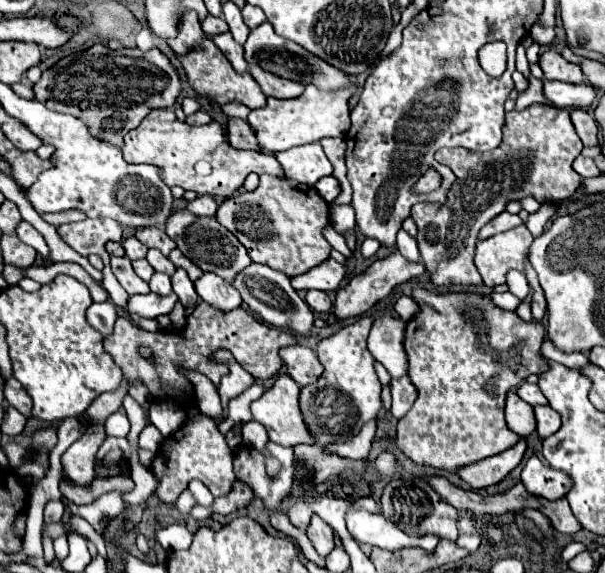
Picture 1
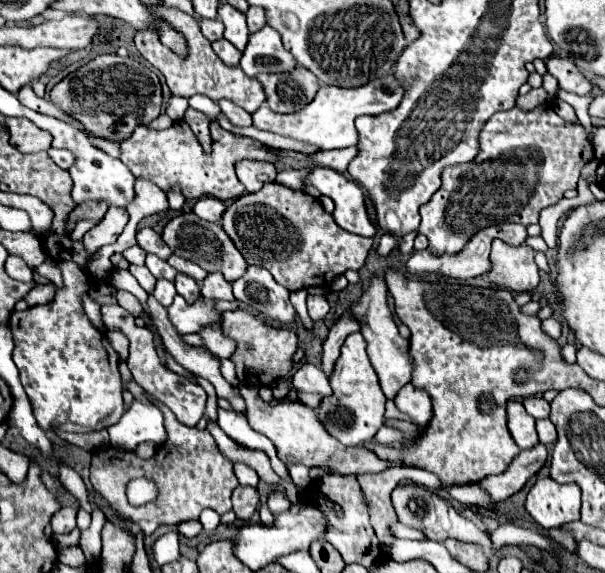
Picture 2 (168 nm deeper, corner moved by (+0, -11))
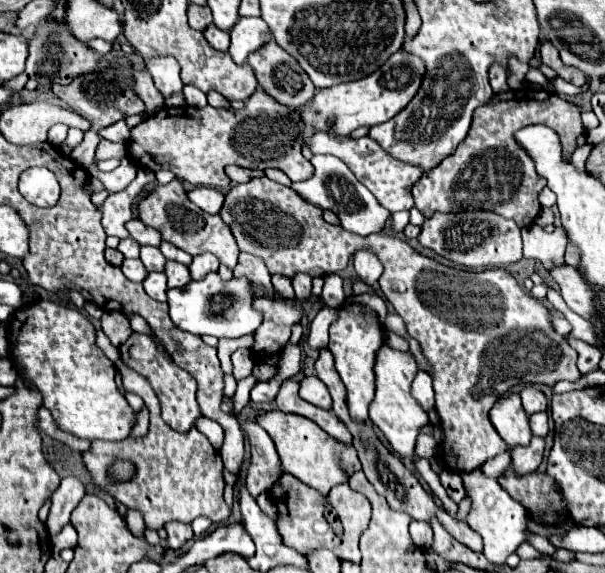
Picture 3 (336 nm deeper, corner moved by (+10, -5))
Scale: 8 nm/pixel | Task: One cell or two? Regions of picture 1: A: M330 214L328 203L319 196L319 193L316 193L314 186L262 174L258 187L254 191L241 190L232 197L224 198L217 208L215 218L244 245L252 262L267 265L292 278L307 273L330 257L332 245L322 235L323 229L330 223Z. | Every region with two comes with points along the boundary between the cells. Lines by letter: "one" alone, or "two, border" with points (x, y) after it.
A: one

